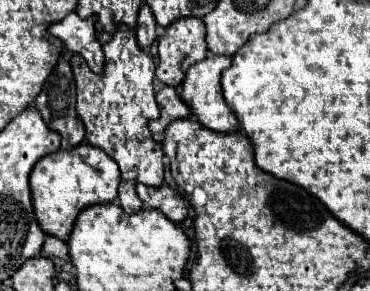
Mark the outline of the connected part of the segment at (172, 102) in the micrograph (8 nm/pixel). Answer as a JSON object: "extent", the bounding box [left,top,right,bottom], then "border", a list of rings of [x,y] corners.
{"extent":[149,86,191,132],"border":[[[165,86],[161,92],[157,92],[157,104],[161,110],[161,118],[149,122],[151,132],[165,132],[167,124],[171,124],[173,120],[191,116],[191,108],[187,108],[187,104],[183,104],[183,100],[179,100],[177,88]]]}

